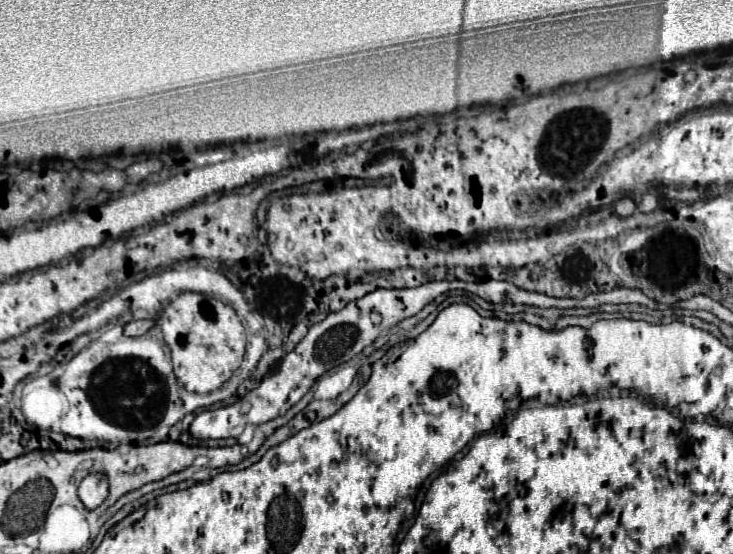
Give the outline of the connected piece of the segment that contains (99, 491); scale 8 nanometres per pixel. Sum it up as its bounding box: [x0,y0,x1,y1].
[78,473,108,509]

